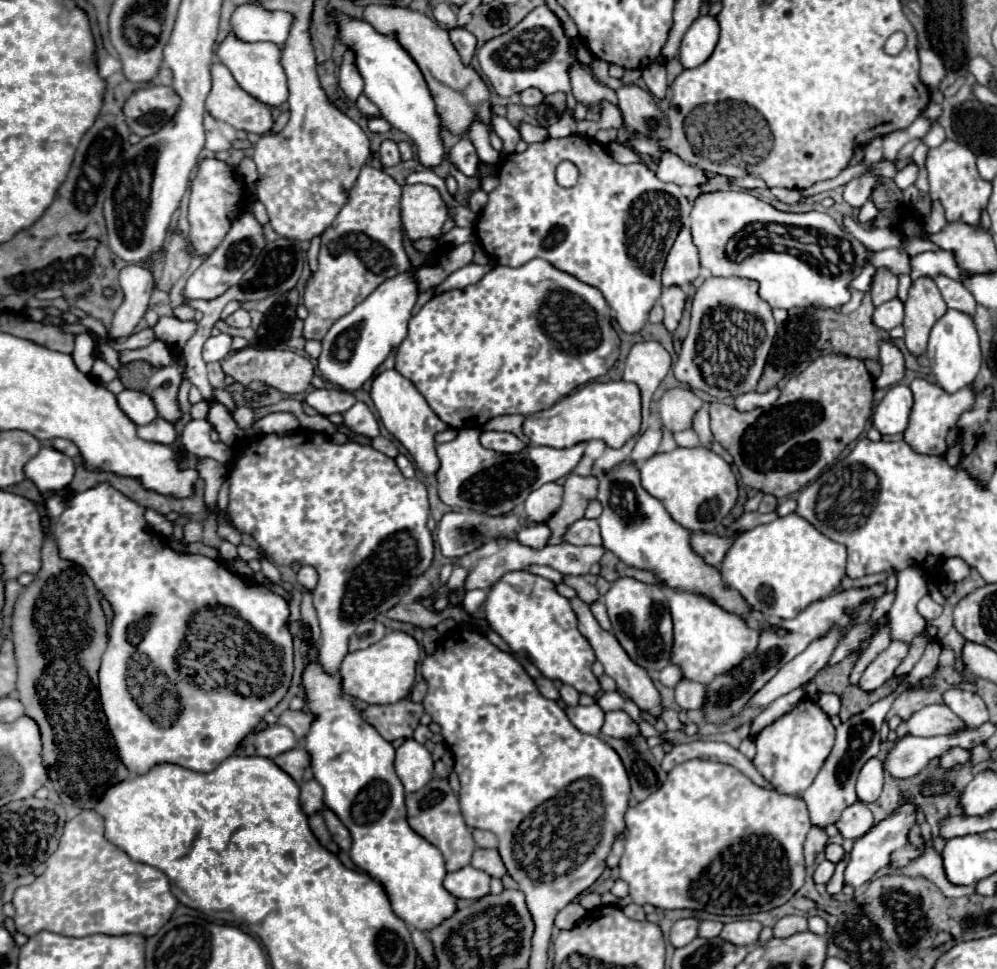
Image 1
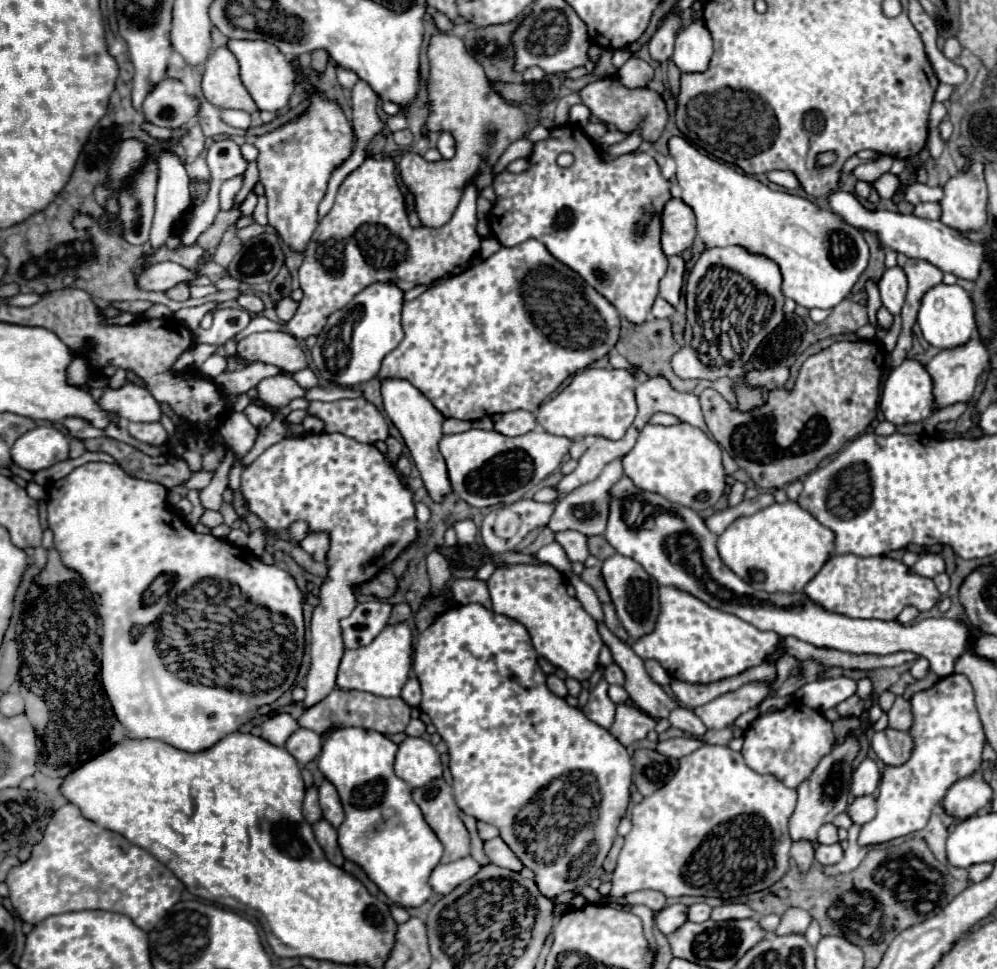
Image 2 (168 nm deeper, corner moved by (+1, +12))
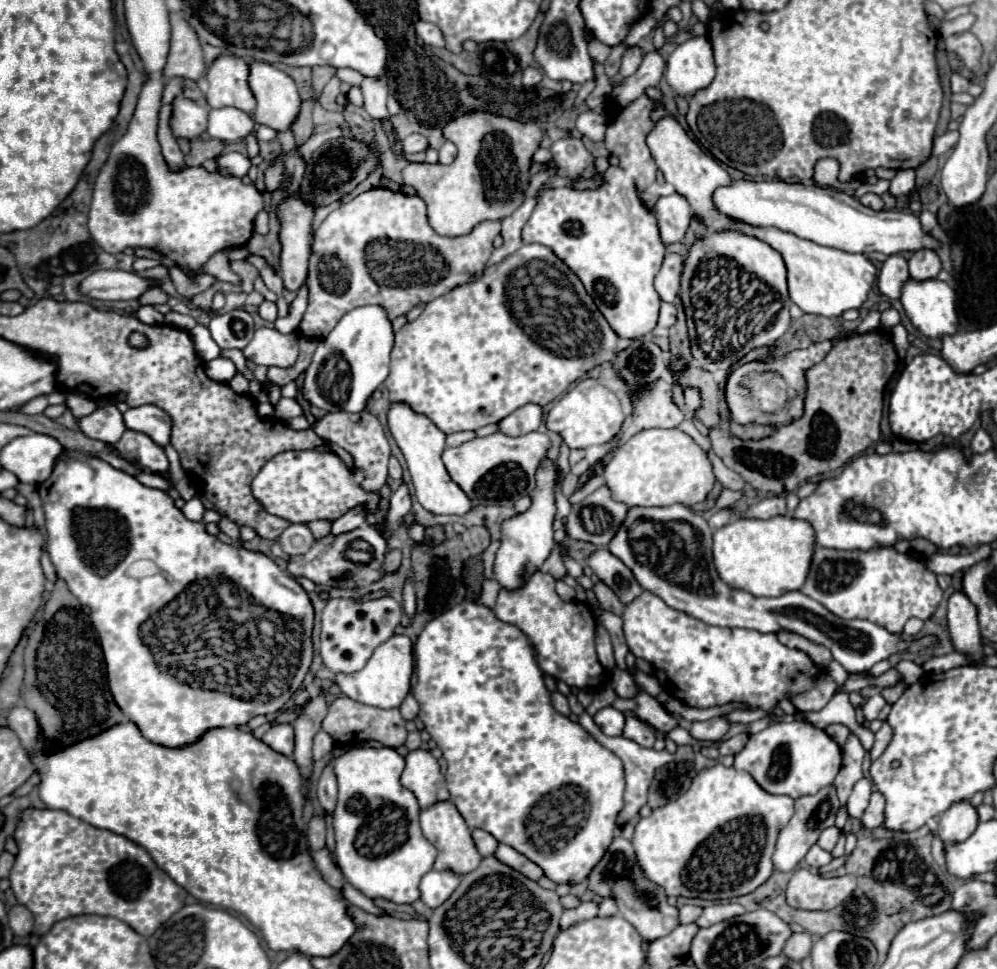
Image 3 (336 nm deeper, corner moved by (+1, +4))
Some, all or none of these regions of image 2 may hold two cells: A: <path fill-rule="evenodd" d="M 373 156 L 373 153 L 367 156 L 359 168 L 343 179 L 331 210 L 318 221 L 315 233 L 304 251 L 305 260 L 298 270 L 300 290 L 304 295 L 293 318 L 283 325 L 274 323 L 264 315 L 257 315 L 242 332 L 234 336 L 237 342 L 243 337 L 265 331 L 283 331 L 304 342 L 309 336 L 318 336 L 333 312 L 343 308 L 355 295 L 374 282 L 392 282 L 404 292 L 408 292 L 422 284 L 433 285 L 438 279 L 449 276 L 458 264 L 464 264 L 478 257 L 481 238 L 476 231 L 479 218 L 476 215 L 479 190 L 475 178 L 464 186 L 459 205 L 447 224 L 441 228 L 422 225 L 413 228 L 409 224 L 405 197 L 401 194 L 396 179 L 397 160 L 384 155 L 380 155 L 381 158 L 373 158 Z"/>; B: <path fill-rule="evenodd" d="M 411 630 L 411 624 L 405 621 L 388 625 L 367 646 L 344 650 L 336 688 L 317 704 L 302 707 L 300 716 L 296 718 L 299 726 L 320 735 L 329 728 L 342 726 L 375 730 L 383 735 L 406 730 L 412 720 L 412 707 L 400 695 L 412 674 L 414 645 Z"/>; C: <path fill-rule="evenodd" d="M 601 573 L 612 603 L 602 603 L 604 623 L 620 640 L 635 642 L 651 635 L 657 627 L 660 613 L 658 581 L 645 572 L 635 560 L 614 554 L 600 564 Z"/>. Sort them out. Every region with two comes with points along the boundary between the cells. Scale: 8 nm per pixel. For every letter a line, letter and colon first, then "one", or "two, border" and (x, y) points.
A: one
B: two, border (336, 687), (359, 689), (381, 696), (399, 697)
C: two, border (612, 602), (622, 628), (630, 640)

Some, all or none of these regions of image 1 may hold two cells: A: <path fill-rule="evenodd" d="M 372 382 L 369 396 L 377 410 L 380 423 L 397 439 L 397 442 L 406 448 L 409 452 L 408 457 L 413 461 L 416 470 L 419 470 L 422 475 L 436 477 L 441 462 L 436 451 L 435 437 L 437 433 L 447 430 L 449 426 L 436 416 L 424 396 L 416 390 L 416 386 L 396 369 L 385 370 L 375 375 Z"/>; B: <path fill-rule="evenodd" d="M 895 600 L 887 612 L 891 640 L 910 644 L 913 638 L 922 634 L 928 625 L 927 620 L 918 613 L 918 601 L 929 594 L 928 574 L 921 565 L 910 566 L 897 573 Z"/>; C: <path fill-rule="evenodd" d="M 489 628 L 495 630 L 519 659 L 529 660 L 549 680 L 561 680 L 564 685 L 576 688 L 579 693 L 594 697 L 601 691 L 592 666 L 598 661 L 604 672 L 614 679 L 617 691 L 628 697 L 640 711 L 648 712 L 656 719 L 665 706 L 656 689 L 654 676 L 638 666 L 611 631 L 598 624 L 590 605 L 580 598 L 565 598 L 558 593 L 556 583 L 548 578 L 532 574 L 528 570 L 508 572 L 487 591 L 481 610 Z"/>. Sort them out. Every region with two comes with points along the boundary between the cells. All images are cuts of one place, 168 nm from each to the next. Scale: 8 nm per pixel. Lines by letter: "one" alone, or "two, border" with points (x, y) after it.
A: one
B: one
C: two, border (571, 599), (570, 605), (577, 619), (578, 629), (592, 648), (597, 660)

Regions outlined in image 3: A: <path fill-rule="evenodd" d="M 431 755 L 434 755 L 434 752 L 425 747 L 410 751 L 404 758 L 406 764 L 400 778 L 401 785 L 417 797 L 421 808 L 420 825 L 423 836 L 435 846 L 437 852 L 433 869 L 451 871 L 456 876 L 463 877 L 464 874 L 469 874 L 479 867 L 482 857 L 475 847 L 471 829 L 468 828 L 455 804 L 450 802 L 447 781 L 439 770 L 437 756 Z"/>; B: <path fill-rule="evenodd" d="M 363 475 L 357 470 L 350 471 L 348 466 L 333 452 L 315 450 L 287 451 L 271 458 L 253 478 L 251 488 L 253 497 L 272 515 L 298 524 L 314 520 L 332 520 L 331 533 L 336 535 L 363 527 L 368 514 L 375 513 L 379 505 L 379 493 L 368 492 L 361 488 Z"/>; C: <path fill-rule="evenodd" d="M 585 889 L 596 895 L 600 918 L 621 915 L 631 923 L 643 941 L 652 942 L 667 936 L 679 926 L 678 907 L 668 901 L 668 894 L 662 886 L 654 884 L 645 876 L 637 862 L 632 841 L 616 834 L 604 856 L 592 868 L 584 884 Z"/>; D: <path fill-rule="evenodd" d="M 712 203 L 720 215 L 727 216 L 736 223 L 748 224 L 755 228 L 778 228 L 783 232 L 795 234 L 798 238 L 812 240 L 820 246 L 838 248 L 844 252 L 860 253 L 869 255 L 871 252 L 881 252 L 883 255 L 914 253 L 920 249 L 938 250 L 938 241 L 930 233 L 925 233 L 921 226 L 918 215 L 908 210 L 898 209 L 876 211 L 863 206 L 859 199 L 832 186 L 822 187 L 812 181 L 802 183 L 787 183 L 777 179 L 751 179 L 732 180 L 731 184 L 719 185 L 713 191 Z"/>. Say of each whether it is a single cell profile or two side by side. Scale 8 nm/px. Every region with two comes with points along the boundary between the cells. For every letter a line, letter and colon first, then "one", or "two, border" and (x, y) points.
A: two, border (449, 801), (436, 801), (421, 809)
B: two, border (369, 513), (361, 504), (357, 504), (333, 521)
C: two, border (599, 899), (611, 898), (616, 904), (619, 913)
D: one

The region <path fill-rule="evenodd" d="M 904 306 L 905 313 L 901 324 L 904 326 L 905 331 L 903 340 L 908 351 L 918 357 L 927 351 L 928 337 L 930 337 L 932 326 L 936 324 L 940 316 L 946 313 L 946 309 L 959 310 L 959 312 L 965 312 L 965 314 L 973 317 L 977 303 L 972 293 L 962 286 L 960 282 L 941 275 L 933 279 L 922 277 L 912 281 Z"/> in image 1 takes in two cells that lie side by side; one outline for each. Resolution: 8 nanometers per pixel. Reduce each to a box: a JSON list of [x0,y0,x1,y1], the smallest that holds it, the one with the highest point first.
[[933,276,977,316],[902,277,948,357]]

